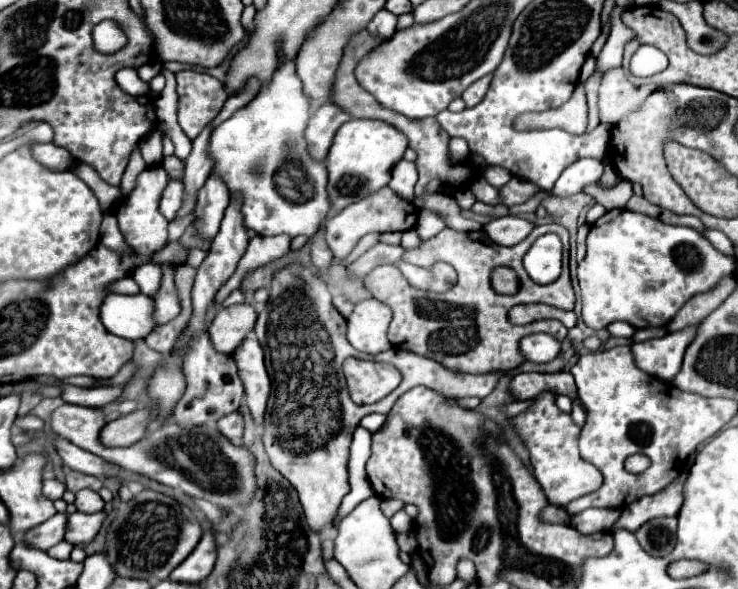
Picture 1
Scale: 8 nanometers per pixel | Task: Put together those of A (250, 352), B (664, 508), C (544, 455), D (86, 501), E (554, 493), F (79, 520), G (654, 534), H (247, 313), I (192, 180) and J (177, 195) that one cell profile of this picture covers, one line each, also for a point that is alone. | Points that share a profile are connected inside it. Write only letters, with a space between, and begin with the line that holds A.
A
B
C E
D
F
G
H
I
J

